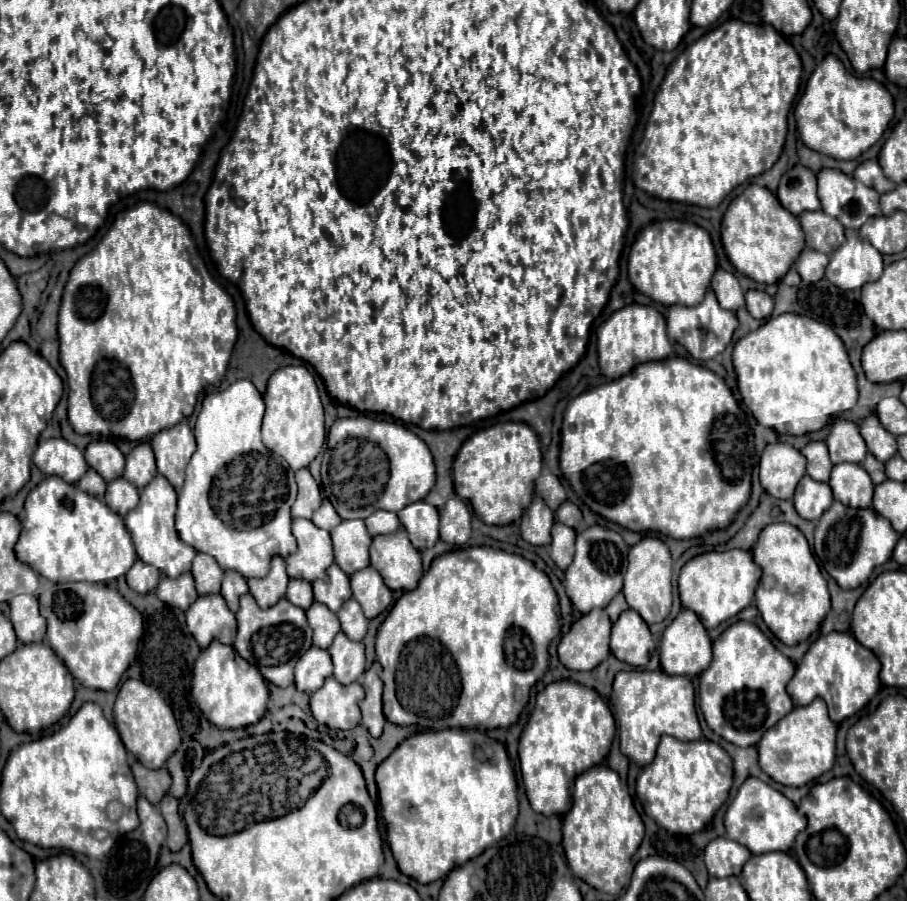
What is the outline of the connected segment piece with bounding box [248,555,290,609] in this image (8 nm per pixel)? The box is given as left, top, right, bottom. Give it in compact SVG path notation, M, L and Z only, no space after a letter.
M274 557L270 563L270 573L262 579L250 579L248 587L250 587L250 595L256 599L256 603L262 609L272 607L274 603L278 603L288 587L288 575L286 575L286 563L282 557Z

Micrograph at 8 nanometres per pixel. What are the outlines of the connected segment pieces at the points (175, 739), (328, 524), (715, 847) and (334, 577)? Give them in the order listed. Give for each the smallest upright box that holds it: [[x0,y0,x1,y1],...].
[[114,679,180,769],[312,499,342,531],[704,837,752,877],[312,565,352,613]]

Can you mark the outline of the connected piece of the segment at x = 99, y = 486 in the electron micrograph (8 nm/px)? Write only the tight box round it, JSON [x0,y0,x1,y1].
[78,469,106,499]

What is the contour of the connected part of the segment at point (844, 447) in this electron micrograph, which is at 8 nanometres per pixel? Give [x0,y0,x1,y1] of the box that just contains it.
[826,419,866,465]

